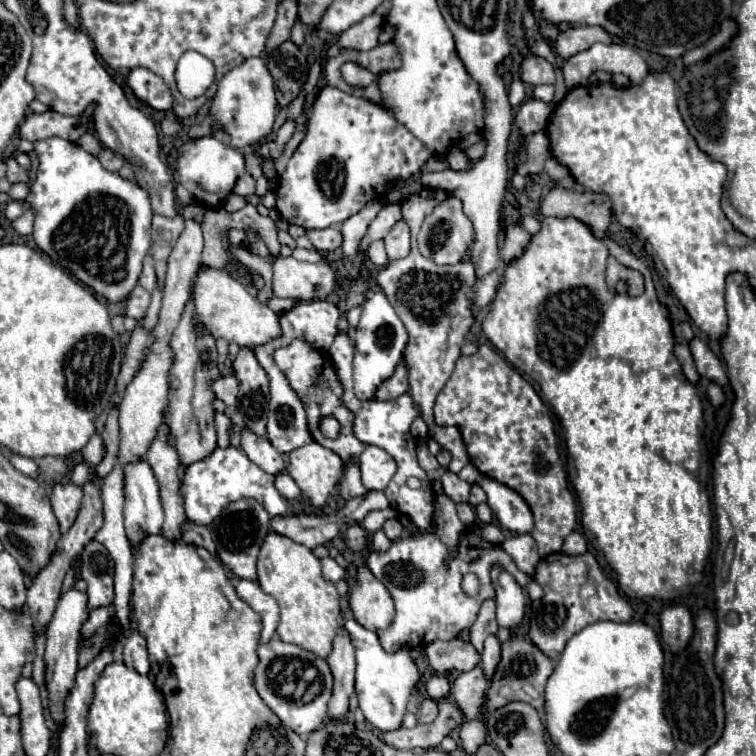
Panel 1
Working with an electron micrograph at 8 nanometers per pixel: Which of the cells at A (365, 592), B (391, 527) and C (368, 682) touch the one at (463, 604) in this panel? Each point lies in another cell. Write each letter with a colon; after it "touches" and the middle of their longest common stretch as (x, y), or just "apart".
A: touches (389, 593)
B: touches (398, 537)
C: touches (388, 651)

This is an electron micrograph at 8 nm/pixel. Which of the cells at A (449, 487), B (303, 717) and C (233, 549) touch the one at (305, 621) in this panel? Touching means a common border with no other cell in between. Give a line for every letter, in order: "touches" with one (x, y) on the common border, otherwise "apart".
A: apart
B: touches (300, 647)
C: touches (258, 555)

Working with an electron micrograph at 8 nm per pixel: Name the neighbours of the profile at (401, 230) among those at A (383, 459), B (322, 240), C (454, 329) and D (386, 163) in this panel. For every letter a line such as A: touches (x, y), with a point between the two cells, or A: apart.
A: apart
B: apart
C: touches (410, 241)
D: apart

